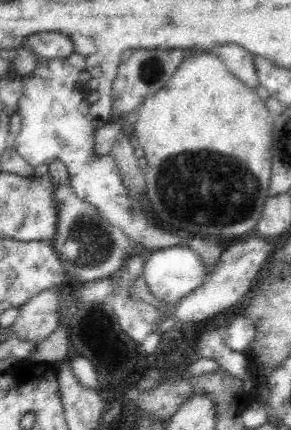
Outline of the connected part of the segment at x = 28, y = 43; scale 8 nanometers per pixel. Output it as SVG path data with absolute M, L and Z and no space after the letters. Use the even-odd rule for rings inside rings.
M38 32L21 41L21 47L29 49L35 56L46 59L62 59L74 52L73 41L58 32Z

